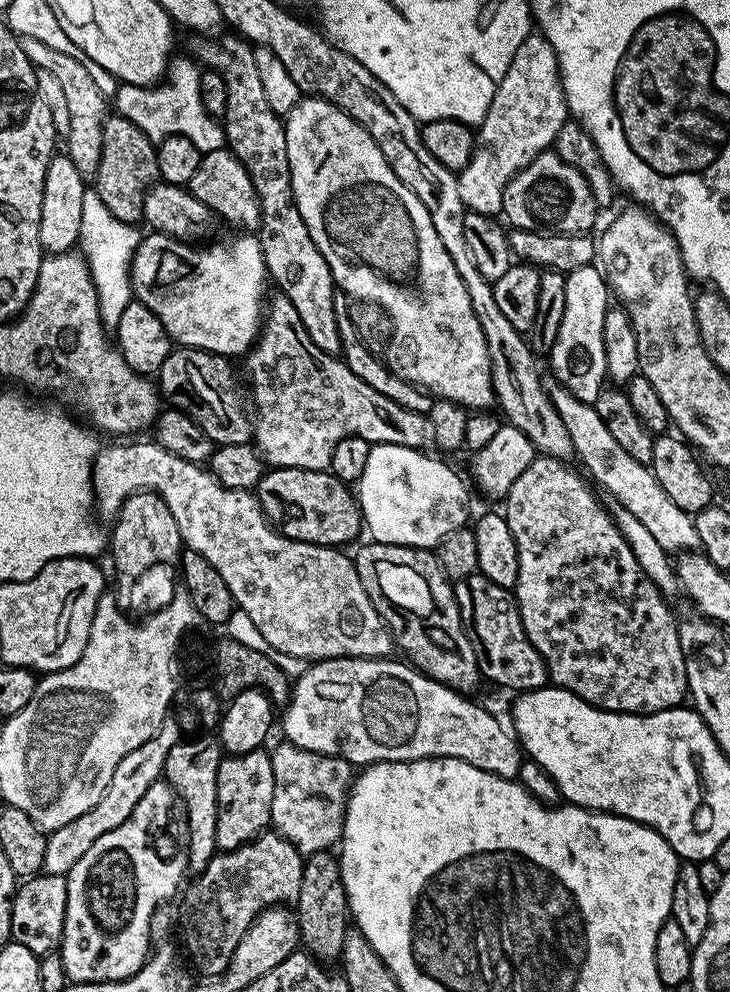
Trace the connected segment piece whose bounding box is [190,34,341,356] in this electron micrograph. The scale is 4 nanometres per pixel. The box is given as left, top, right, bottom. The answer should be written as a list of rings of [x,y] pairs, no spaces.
[[[227,34],[220,41],[216,38],[196,38],[190,49],[191,55],[205,69],[222,74],[222,82],[226,82],[226,110],[222,117],[224,133],[227,136],[226,147],[233,152],[246,166],[250,178],[254,182],[254,190],[260,199],[260,230],[258,239],[260,249],[264,251],[264,267],[268,269],[271,283],[276,283],[279,291],[298,310],[298,318],[302,318],[302,326],[306,326],[306,334],[310,334],[314,346],[318,350],[326,350],[326,354],[340,356],[340,339],[338,338],[338,322],[334,318],[334,298],[338,289],[332,282],[330,266],[326,258],[314,246],[310,238],[310,230],[306,230],[306,222],[296,205],[292,193],[292,179],[290,178],[290,162],[286,154],[286,134],[284,133],[284,120],[270,110],[266,103],[266,93],[262,90],[262,81],[258,79],[258,62],[254,62],[254,48],[249,41],[236,34]]]

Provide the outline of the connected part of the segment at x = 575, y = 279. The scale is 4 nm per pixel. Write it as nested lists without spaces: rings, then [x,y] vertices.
[[[582,266],[582,270],[567,273],[564,278],[566,290],[566,314],[562,314],[562,326],[558,330],[558,342],[554,342],[550,359],[555,383],[570,390],[574,398],[583,404],[595,405],[598,394],[606,386],[606,350],[602,342],[602,326],[610,307],[608,283],[599,267]]]

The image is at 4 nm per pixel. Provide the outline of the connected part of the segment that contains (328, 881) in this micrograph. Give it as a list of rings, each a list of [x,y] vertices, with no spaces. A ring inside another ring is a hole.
[[[331,851],[314,852],[305,859],[302,886],[298,898],[294,901],[294,915],[296,924],[300,927],[300,944],[308,955],[315,956],[321,962],[339,961],[342,942],[346,938],[346,930],[350,927],[350,913],[346,886],[340,873],[340,862]]]

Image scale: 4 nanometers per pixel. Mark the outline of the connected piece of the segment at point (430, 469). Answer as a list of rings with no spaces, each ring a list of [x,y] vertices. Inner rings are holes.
[[[373,444],[366,470],[358,481],[358,503],[362,524],[378,544],[404,544],[407,548],[435,549],[446,534],[463,528],[468,521],[468,488],[464,480],[444,460],[435,460],[427,451],[408,448],[405,444]]]

